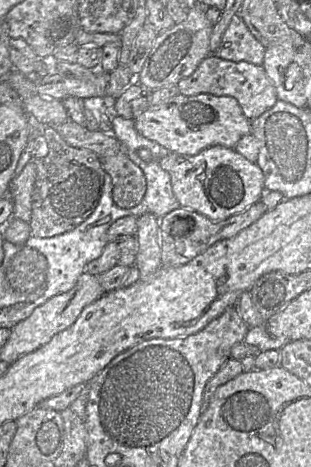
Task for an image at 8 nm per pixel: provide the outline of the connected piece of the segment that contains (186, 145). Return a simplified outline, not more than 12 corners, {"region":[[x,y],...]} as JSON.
{"region":[[179,93],[134,122],[171,152],[234,148],[251,121],[234,97]]}

